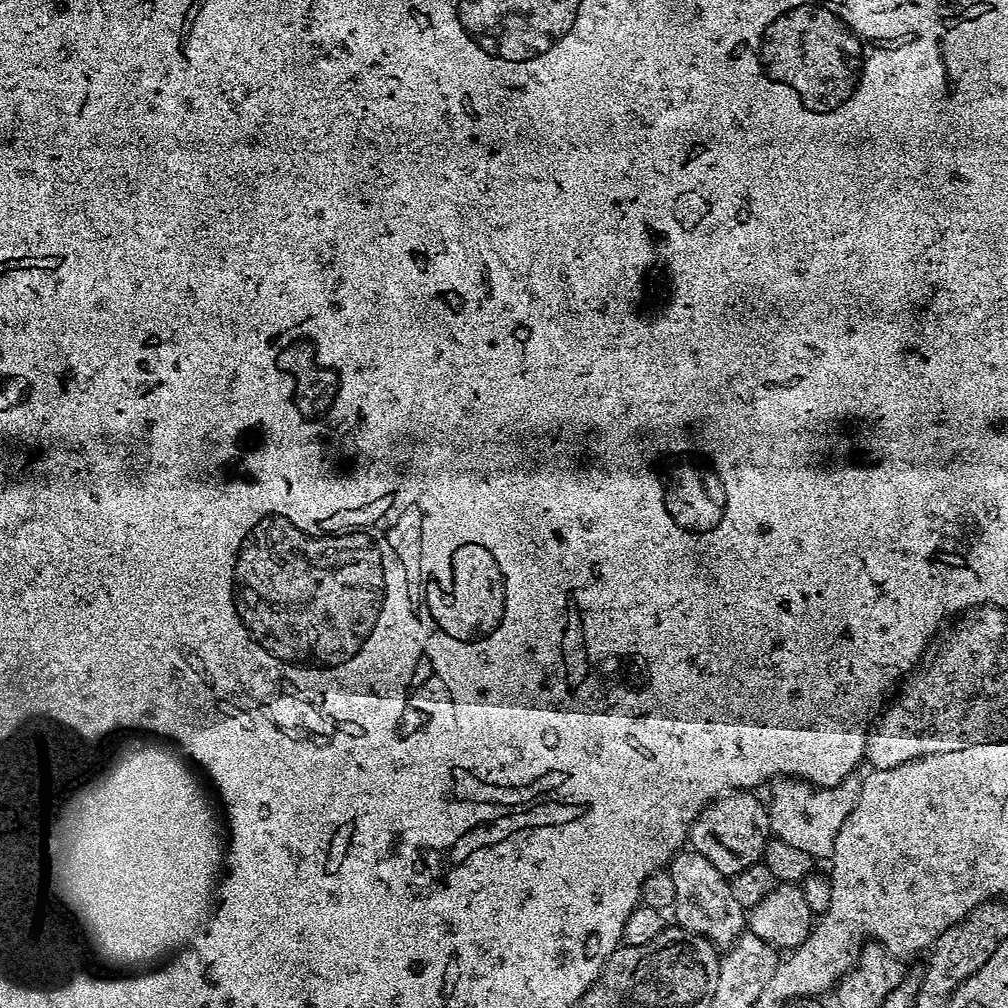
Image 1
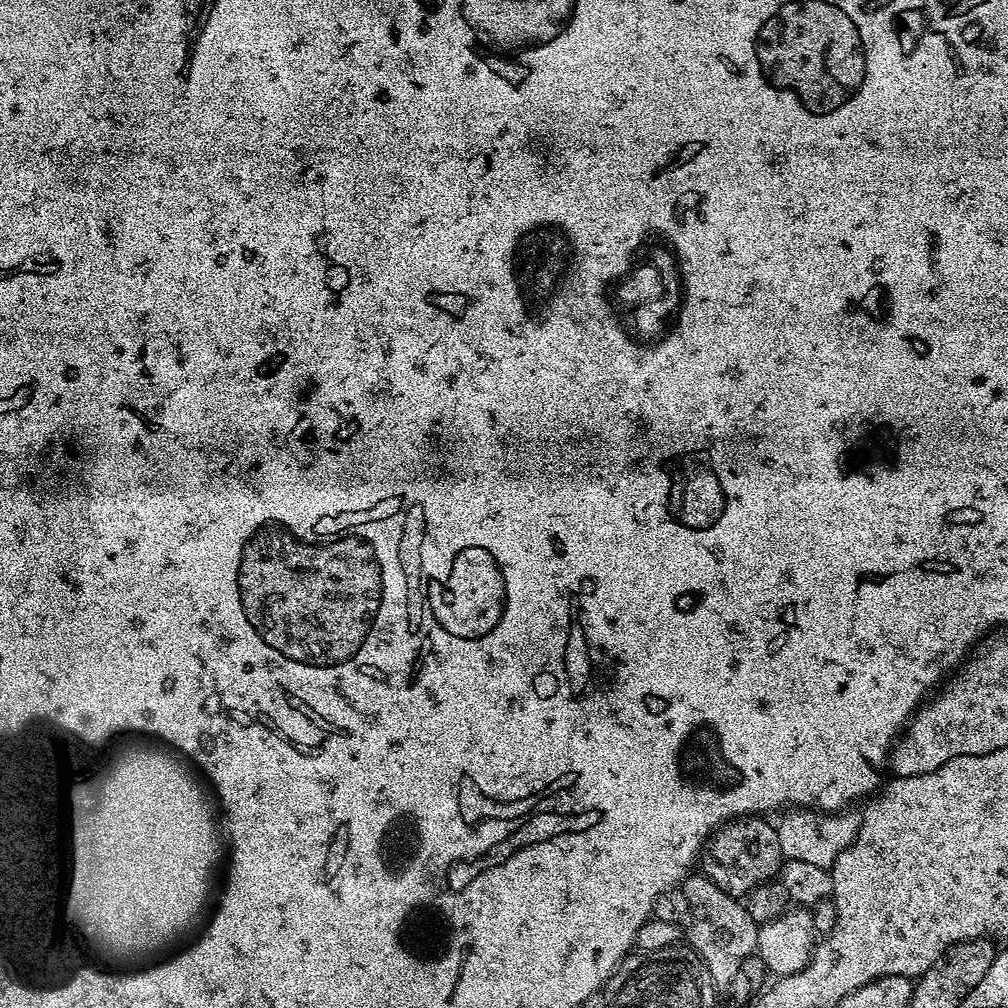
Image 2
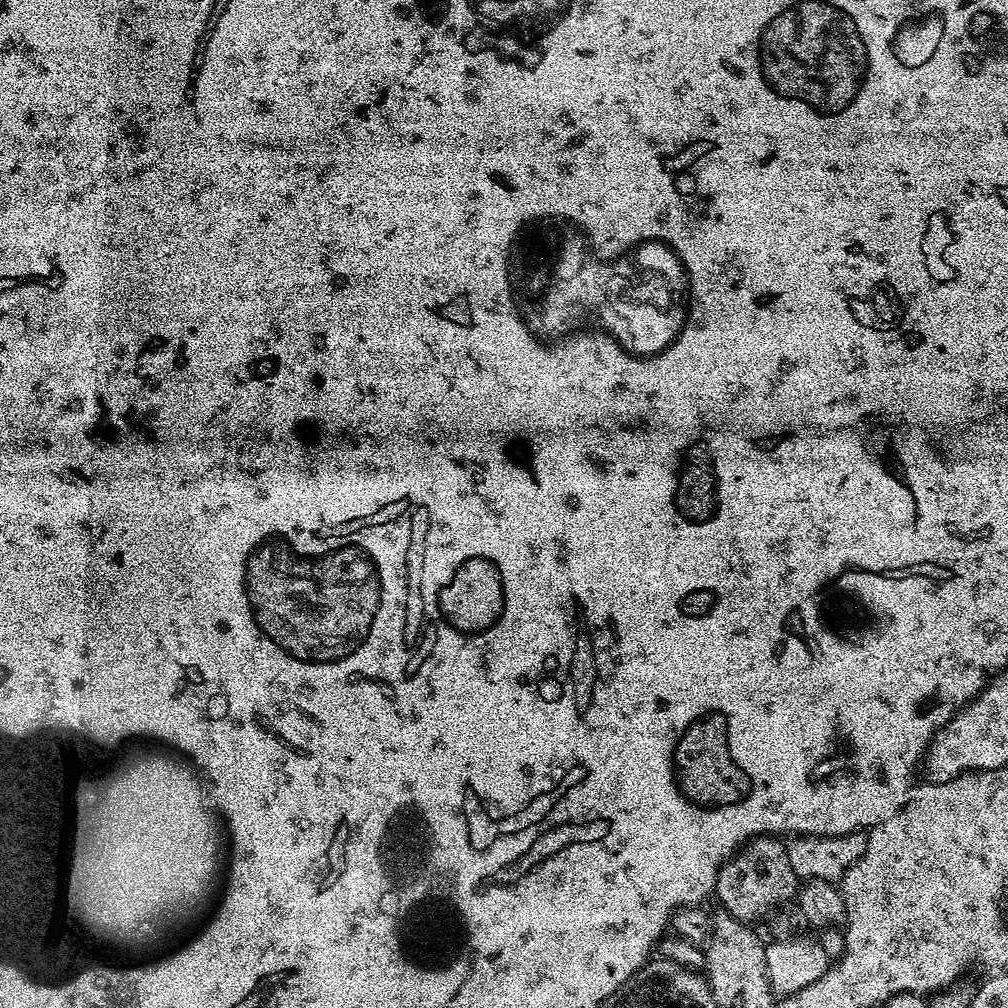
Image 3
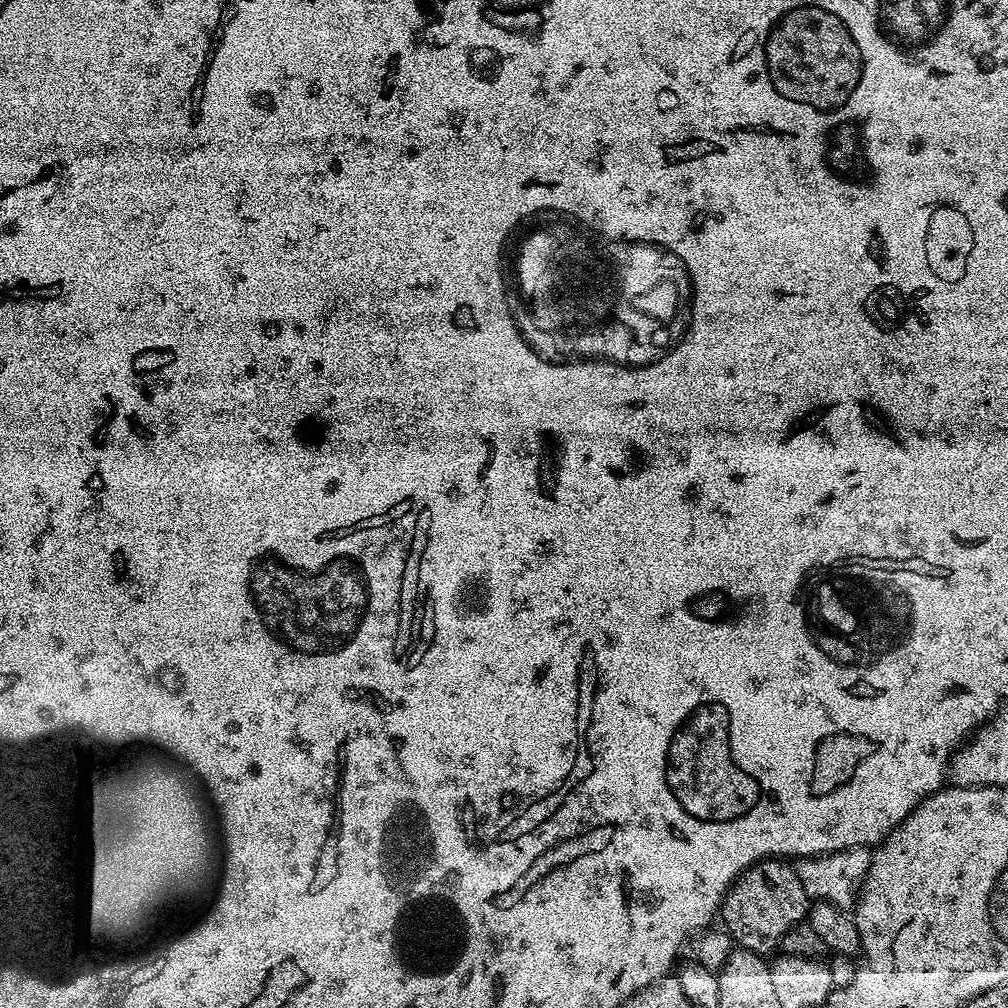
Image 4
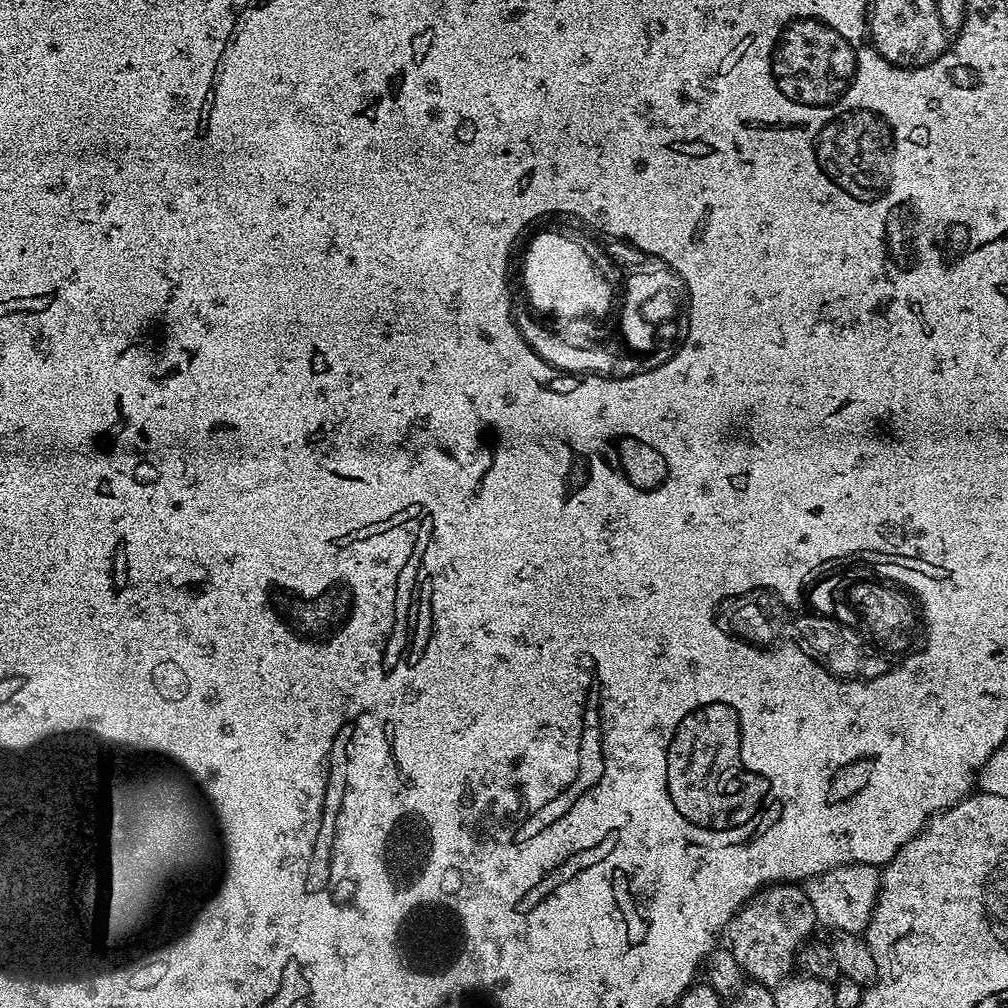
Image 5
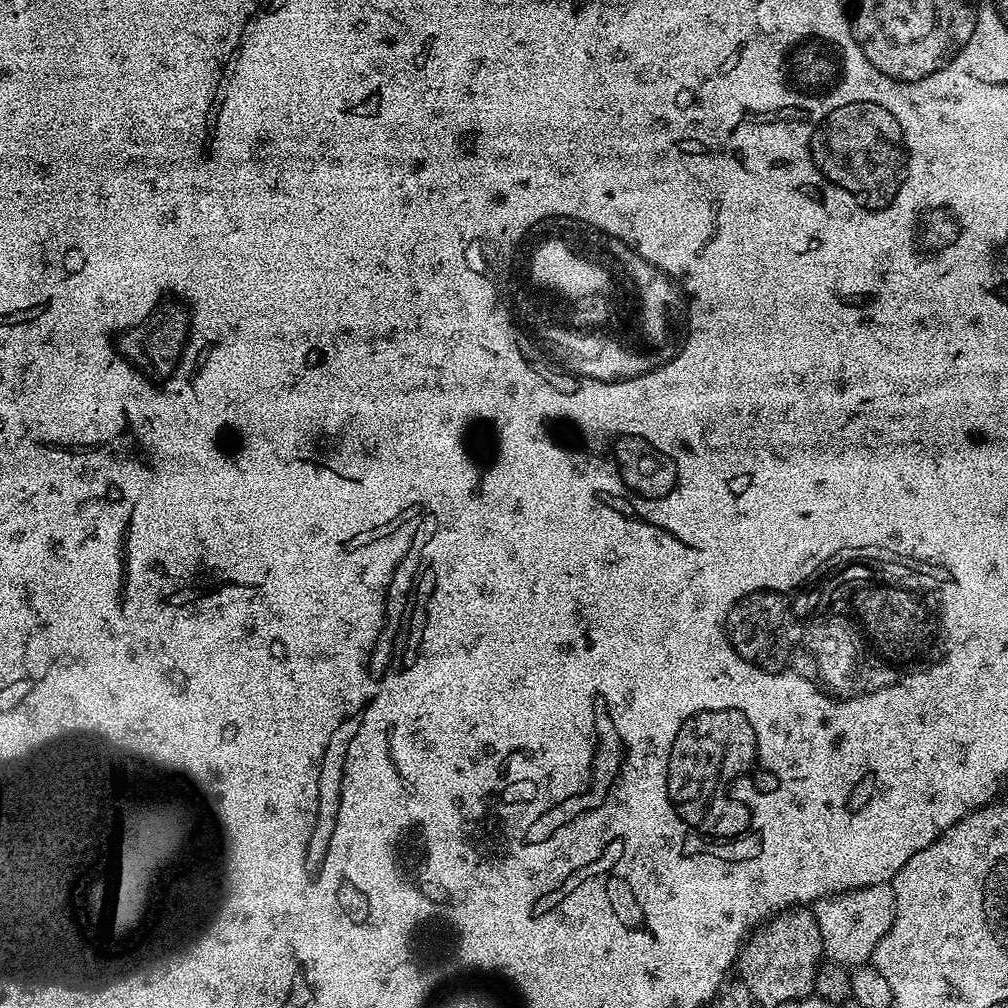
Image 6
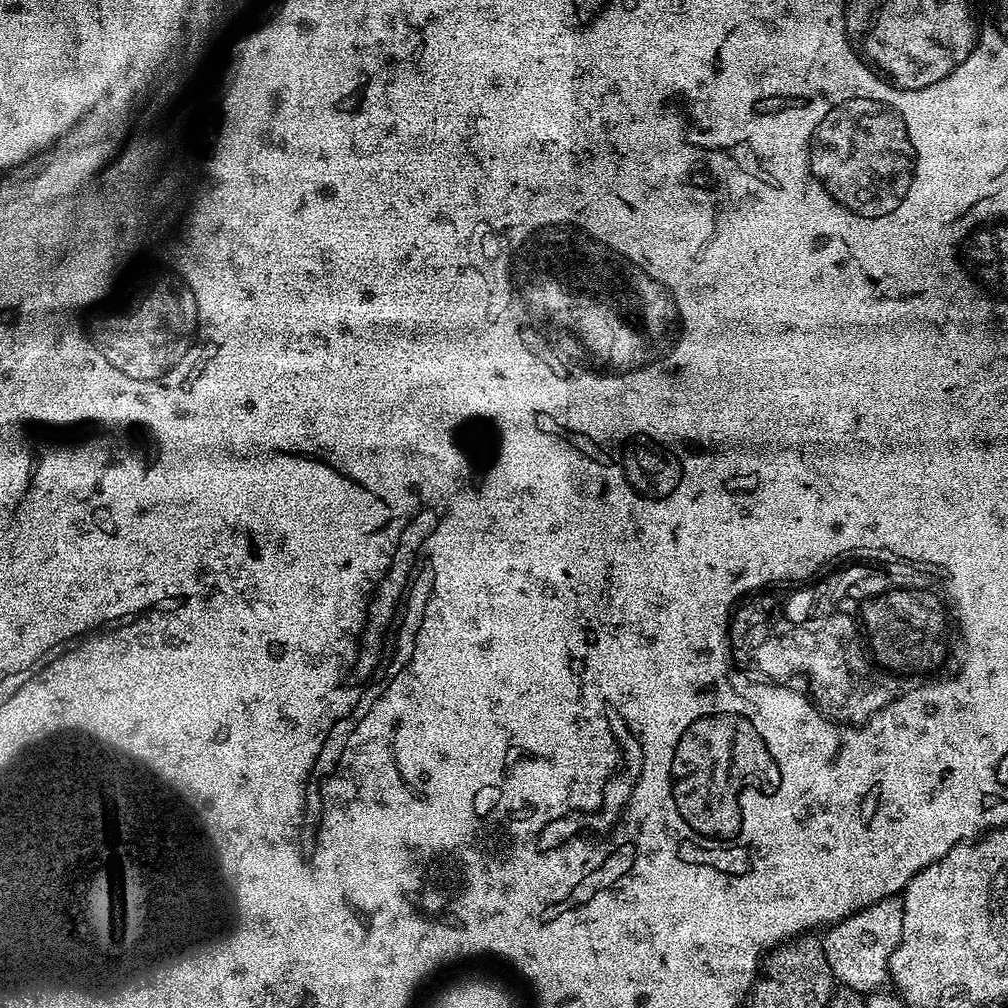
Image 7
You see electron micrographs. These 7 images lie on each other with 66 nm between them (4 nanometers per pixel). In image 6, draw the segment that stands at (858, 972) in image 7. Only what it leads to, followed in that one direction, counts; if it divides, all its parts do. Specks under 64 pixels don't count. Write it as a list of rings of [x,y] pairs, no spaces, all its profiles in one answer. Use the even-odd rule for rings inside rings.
[[[891,883],[854,888],[816,901],[814,911],[818,930],[822,930],[824,955],[831,963],[864,966],[871,961],[876,943],[890,930],[896,899]]]

